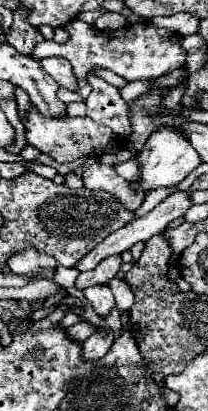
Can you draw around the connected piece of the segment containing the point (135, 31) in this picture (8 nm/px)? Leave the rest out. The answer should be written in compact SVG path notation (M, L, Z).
M74 18L70 24L64 26L66 32L70 34L68 42L56 44L54 40L40 42L34 48L34 58L42 56L60 56L66 58L72 64L73 72L78 80L78 94L87 98L92 88L87 80L87 75L94 68L104 68L112 70L114 74L130 80L148 80L148 78L158 78L168 74L170 70L182 68L186 60L186 50L182 48L182 36L168 30L168 28L158 28L152 22L136 22L136 24L126 24L120 30L96 30L90 24Z

